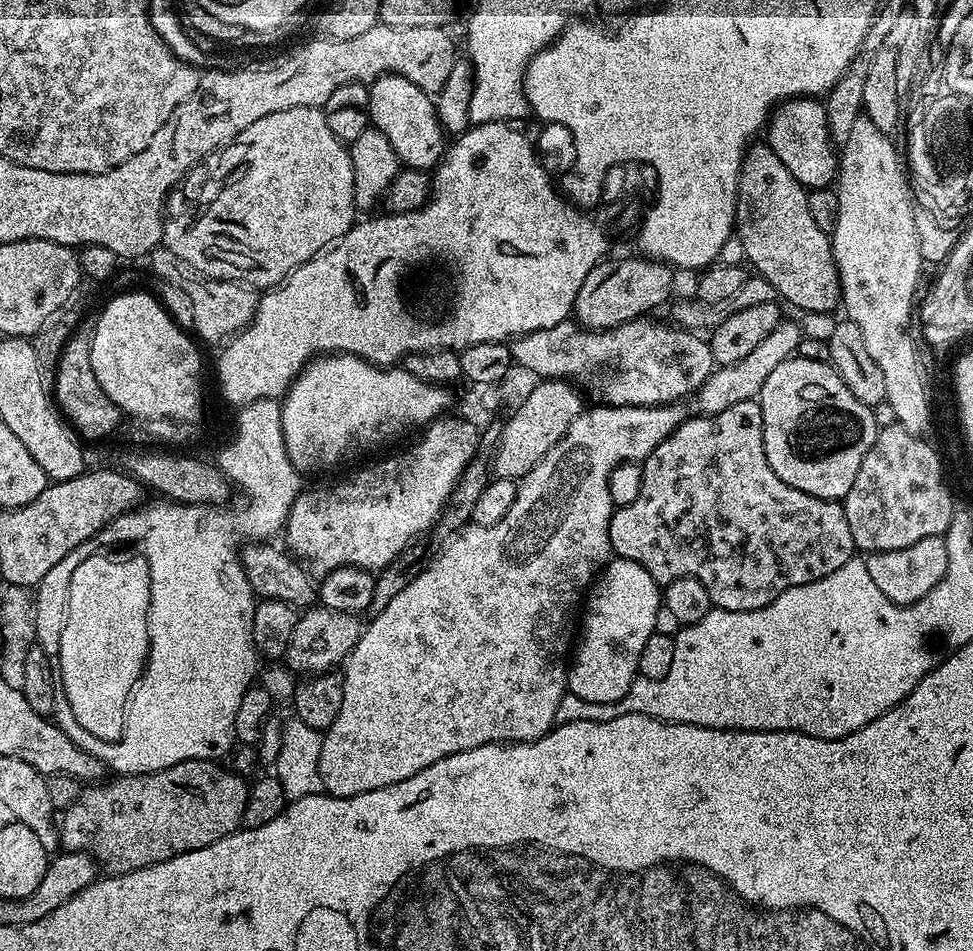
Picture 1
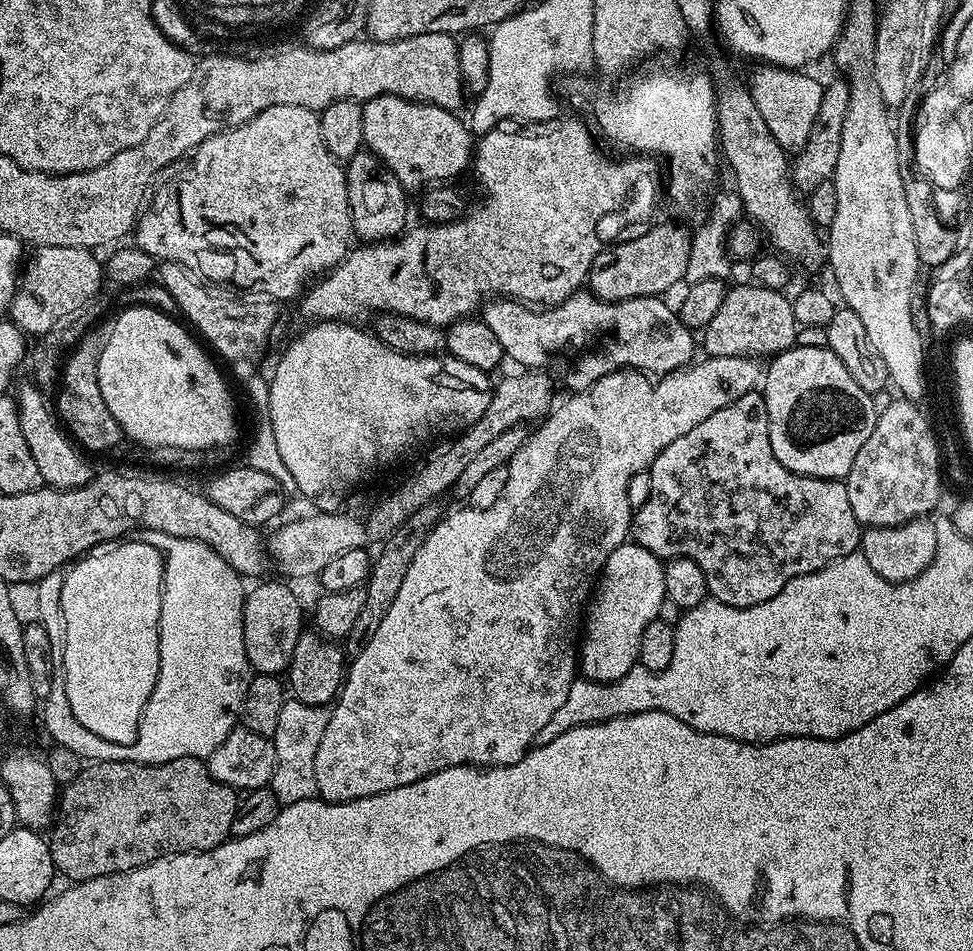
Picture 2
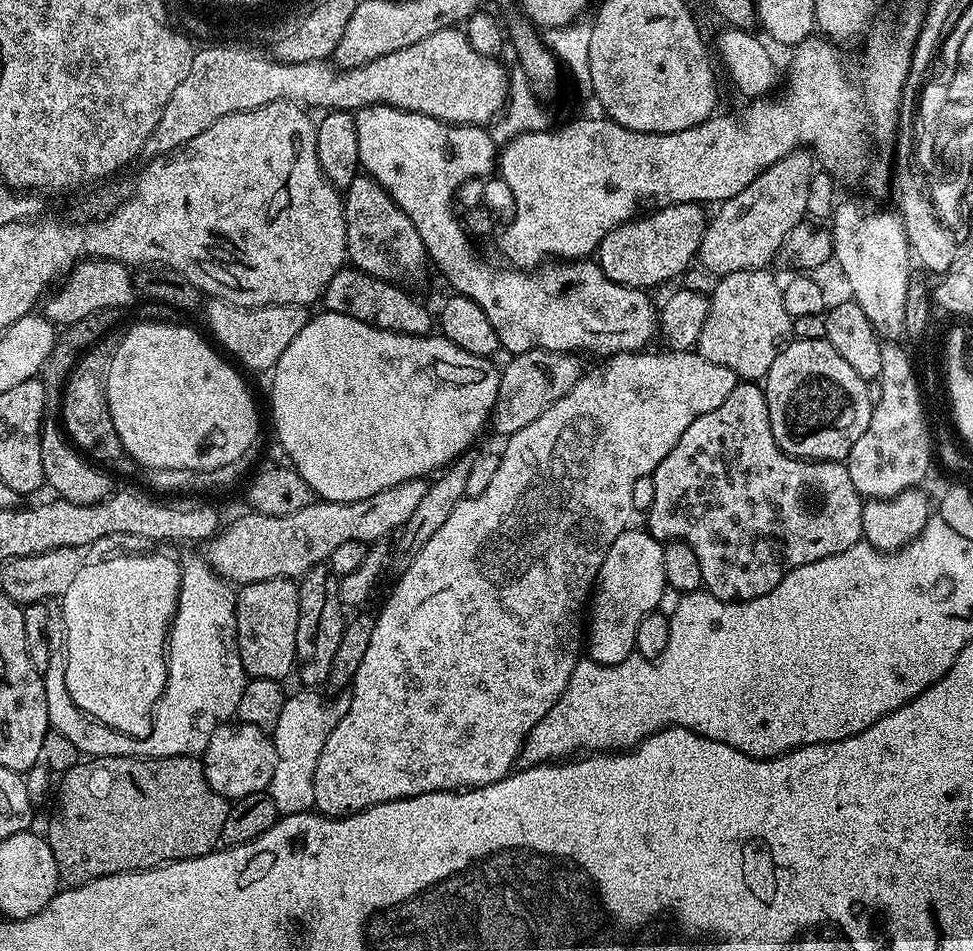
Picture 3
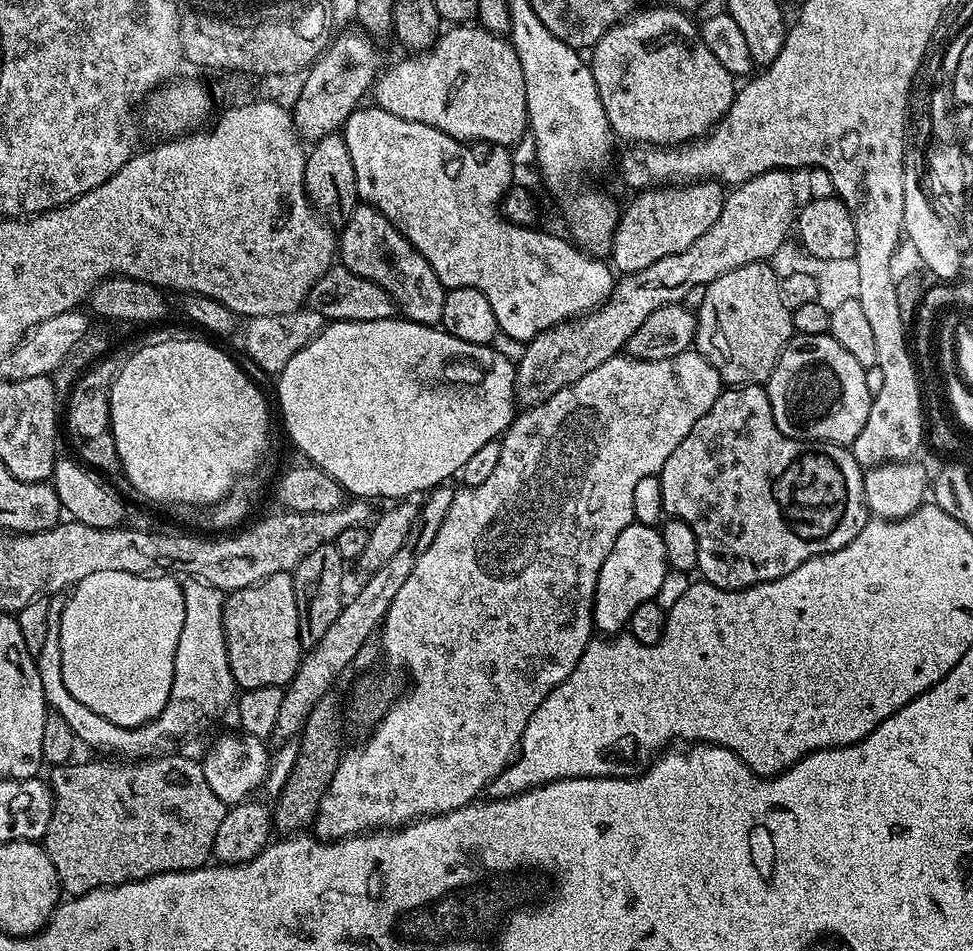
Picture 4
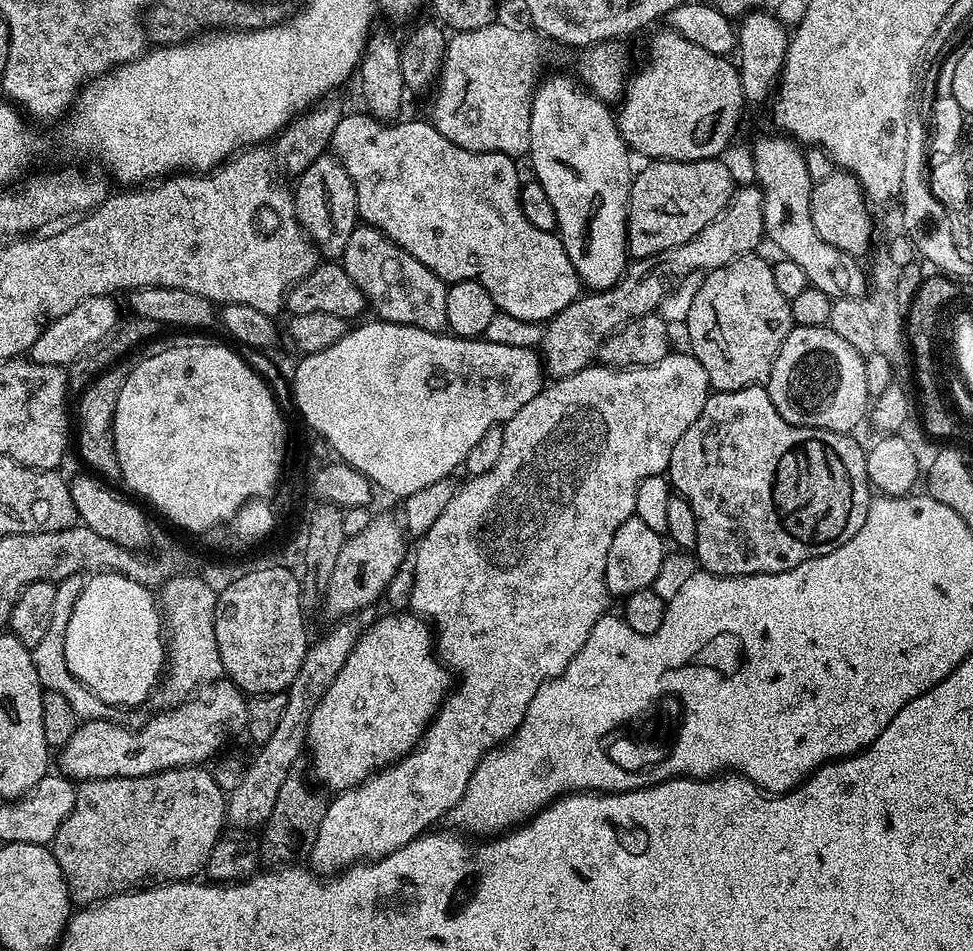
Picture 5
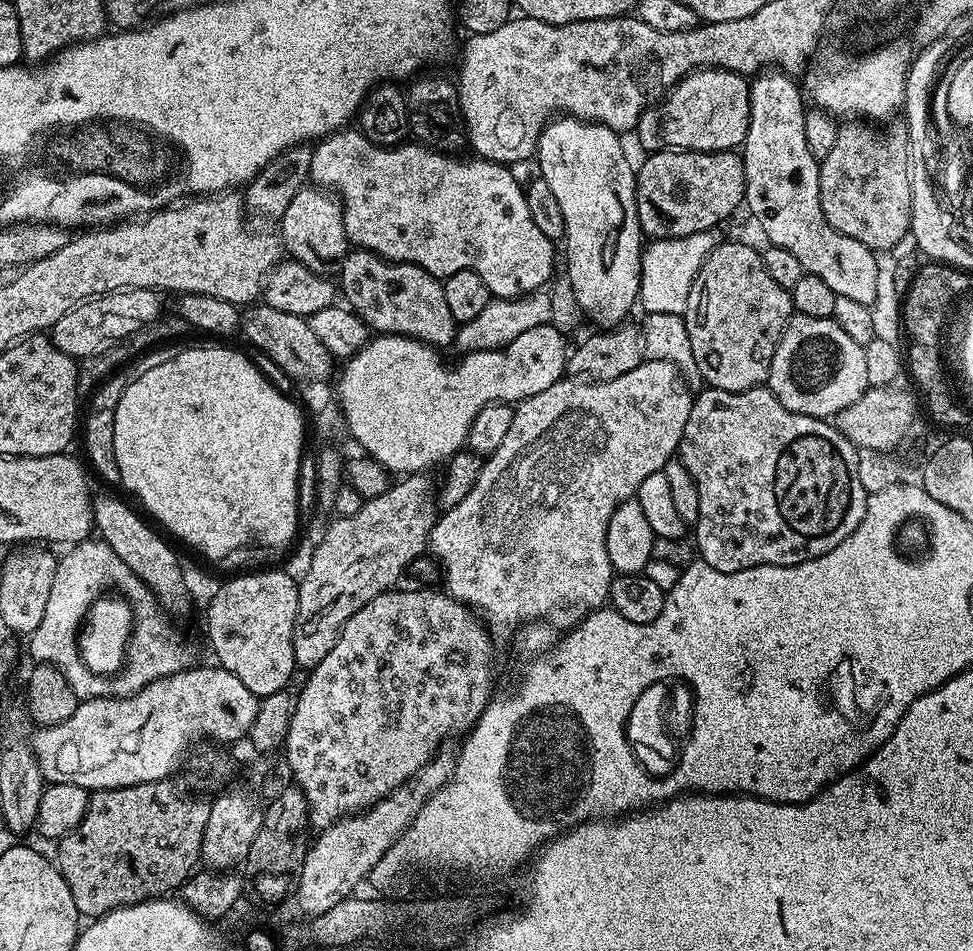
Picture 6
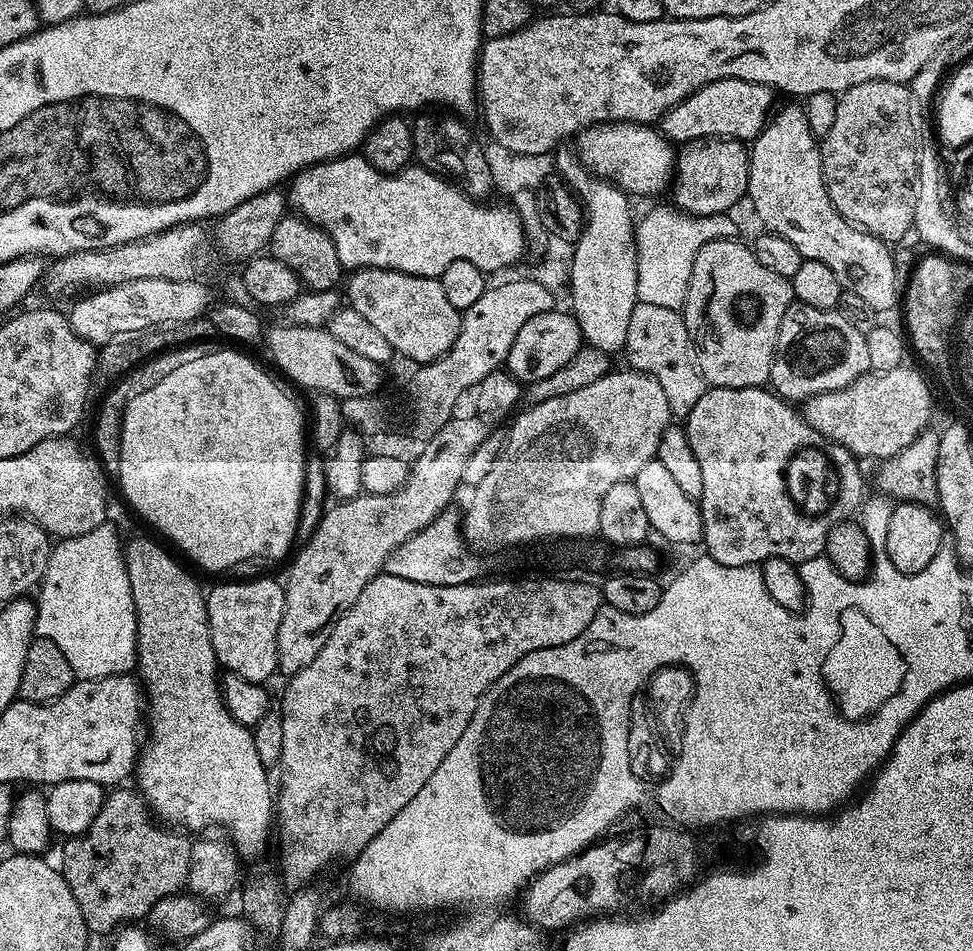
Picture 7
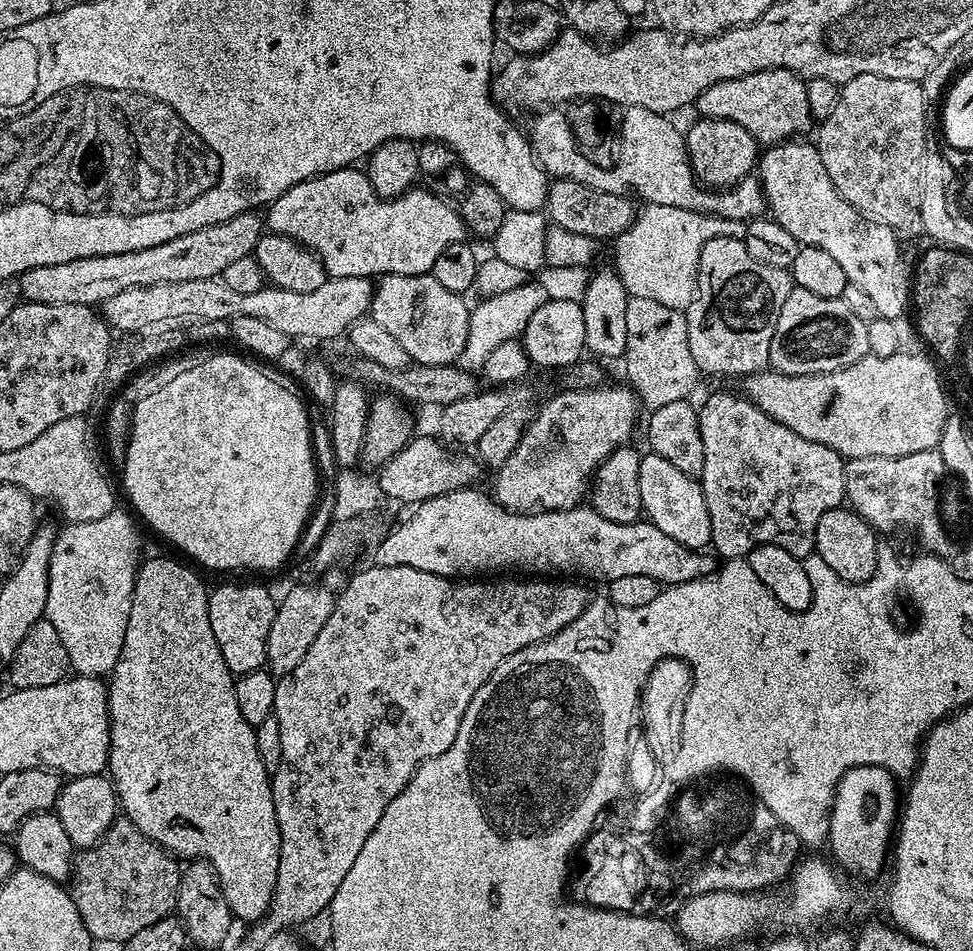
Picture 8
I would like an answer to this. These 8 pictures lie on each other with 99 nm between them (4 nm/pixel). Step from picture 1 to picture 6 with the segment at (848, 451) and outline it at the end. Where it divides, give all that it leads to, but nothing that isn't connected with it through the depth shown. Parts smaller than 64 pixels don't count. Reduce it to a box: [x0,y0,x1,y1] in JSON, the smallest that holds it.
[766,315,870,418]

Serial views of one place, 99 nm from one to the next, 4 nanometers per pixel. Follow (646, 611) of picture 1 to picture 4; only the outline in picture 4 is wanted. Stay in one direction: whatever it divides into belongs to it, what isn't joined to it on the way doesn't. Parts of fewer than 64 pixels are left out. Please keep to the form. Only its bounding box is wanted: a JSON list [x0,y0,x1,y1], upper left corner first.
[592,523,669,634]

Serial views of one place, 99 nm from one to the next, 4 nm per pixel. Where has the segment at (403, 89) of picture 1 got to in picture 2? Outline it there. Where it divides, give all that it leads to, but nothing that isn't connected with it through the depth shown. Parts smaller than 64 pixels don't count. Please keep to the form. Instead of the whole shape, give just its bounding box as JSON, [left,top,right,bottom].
[362,96,474,190]

